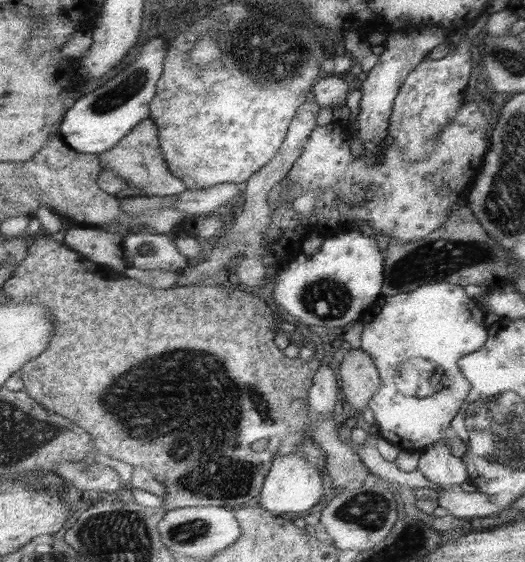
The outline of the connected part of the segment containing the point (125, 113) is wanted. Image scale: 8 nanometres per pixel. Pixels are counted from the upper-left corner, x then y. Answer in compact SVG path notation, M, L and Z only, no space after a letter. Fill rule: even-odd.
M161 35L140 45L138 59L119 71L105 85L79 98L64 115L60 135L79 153L102 154L112 150L139 123L151 118L150 105L158 95L158 81L163 77L169 42Z

